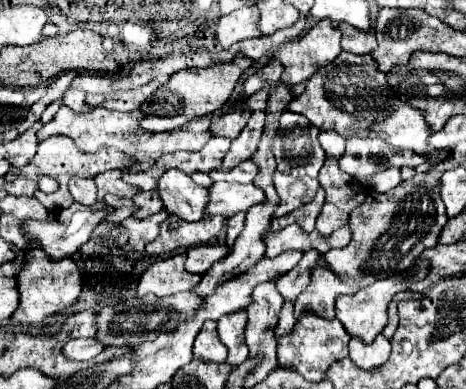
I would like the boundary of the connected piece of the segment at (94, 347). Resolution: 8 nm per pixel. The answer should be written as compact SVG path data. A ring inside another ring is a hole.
M86 338L86 340L70 340L62 352L68 360L92 360L96 358L100 352L104 350L104 344L100 344L94 338Z

